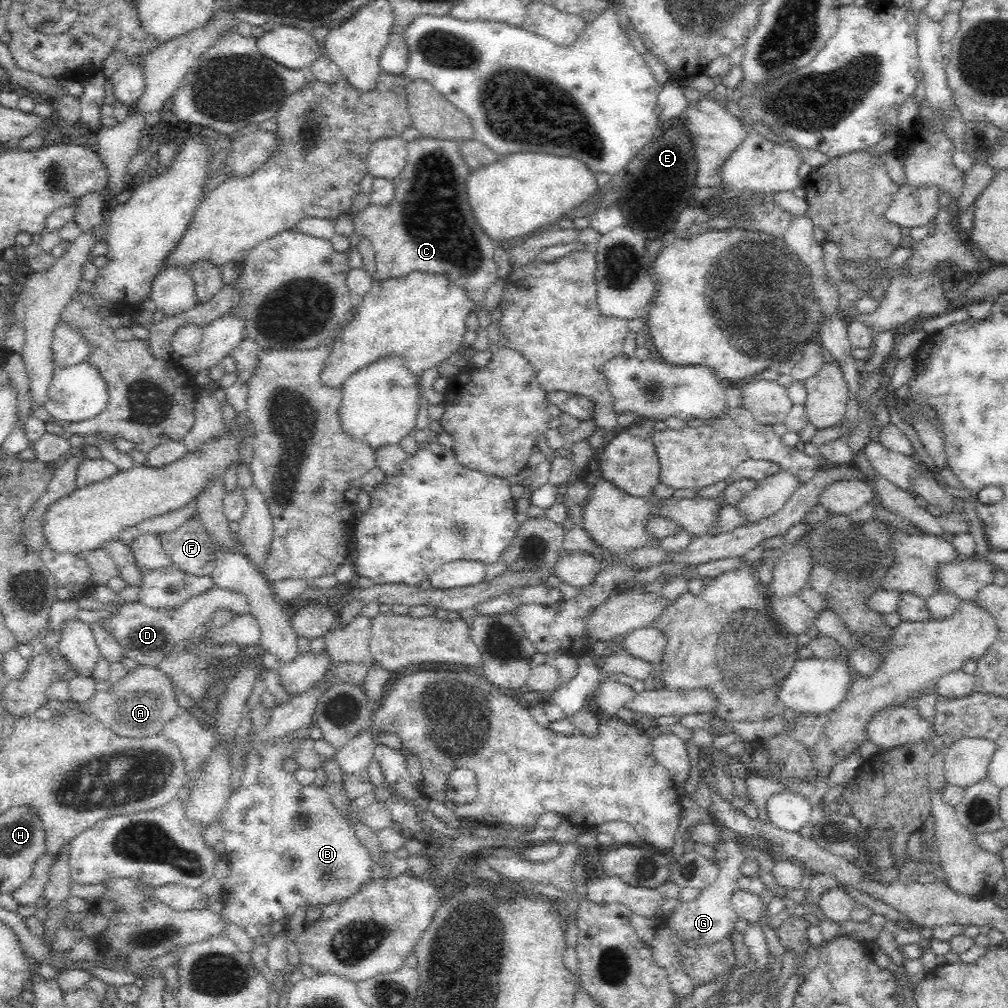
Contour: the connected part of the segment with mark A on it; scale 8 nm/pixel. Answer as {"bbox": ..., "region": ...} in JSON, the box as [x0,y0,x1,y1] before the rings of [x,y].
{"bbox":[76,665,181,738],"region":[[[139,665],[133,671],[128,671],[105,691],[95,689],[88,694],[88,698],[77,697],[76,706],[82,712],[88,712],[100,719],[117,736],[129,738],[160,733],[166,722],[170,722],[181,711],[168,677],[158,667],[150,665]]]}

